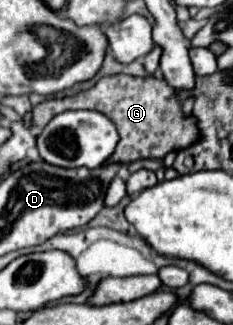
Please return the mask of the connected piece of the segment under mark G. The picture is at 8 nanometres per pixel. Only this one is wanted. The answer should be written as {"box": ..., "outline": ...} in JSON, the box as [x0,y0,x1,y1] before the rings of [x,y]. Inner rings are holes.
{"box":[32,76,198,164],"outline":[[[106,76],[94,88],[76,96],[40,102],[32,108],[32,126],[36,130],[42,130],[48,120],[66,110],[96,110],[108,116],[116,124],[120,134],[118,148],[114,150],[110,160],[118,160],[122,164],[130,164],[140,158],[164,158],[170,150],[188,148],[194,140],[198,140],[198,126],[194,124],[194,116],[182,116],[176,92],[166,84],[166,80],[158,76]]]}

